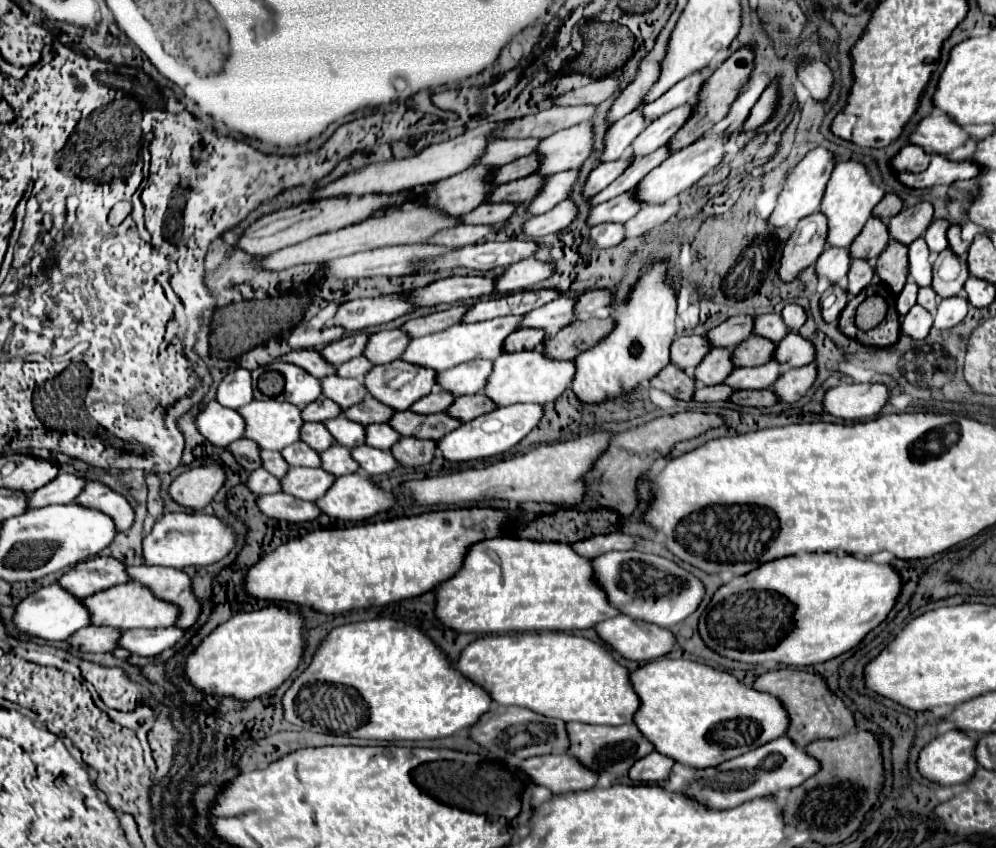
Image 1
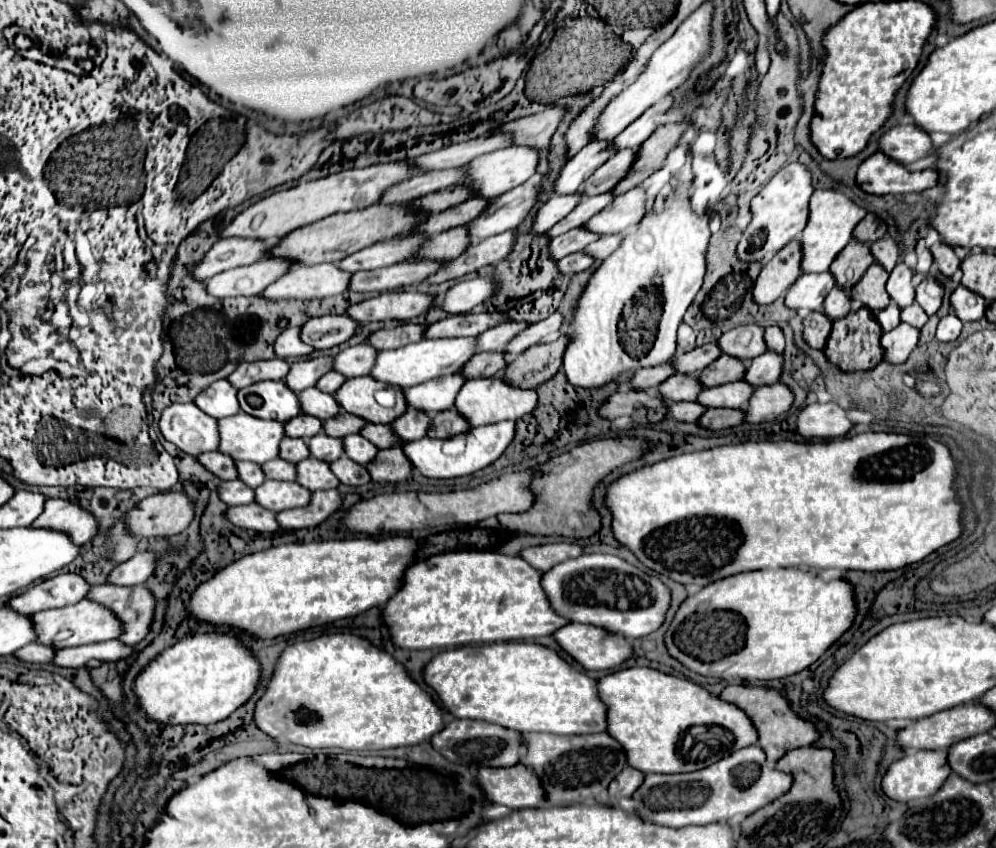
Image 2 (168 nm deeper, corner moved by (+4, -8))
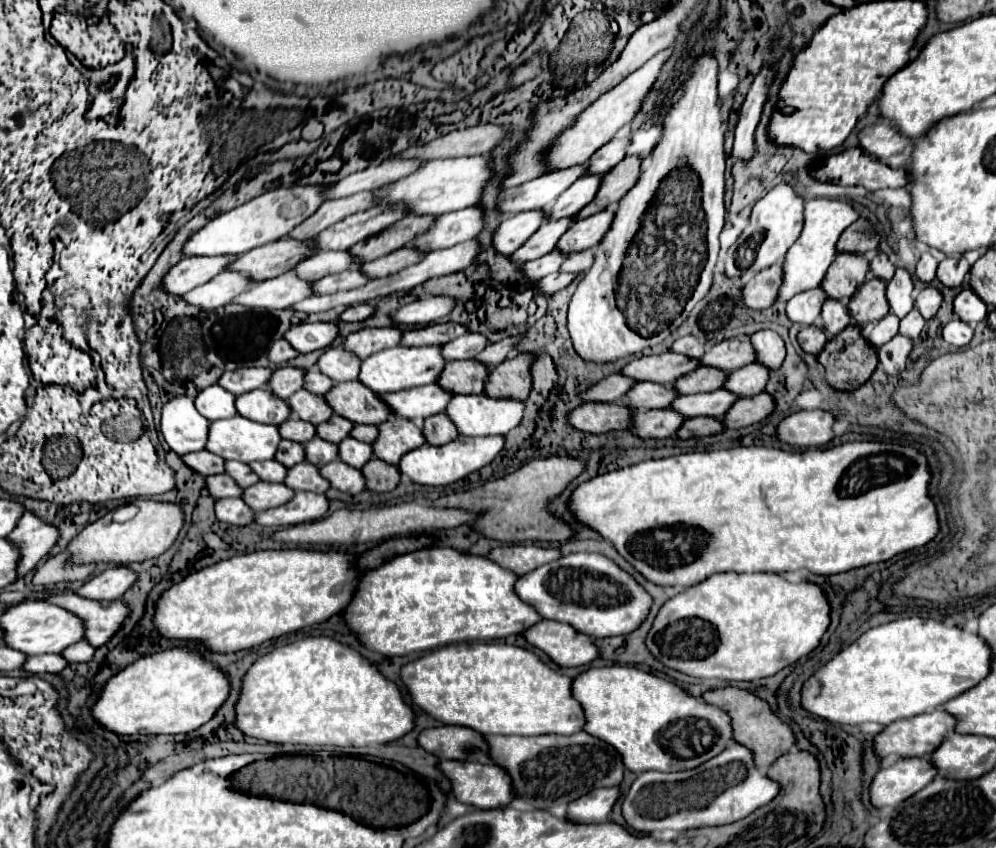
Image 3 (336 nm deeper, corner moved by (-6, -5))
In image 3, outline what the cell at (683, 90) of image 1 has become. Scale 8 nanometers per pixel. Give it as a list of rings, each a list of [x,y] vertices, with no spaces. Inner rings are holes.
[[[632,133],[628,137],[612,139],[610,143],[602,145],[602,149],[598,149],[590,157],[590,161],[588,161],[590,171],[586,175],[590,175],[590,173],[604,173],[604,171],[612,169],[614,165],[618,165],[618,161],[622,161],[626,157],[626,145],[630,145],[630,143],[632,143]]]

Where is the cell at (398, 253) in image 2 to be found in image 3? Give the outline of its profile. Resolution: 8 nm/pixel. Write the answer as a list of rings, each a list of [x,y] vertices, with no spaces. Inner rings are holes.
[[[318,251],[318,255],[312,255],[310,259],[302,261],[296,267],[296,273],[302,279],[318,281],[330,273],[340,273],[348,269],[362,269],[362,263],[354,261],[354,253],[346,251]]]

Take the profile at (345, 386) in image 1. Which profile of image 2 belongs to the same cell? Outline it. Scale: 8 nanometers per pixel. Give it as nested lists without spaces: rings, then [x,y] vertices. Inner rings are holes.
[[[306,388],[304,392],[298,392],[298,402],[304,414],[310,414],[318,420],[328,420],[340,412],[340,406],[336,404],[332,394],[324,394],[318,388]]]

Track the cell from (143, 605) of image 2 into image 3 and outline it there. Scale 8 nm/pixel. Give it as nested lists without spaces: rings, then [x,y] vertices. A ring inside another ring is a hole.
[[[76,593],[60,595],[56,599],[48,599],[48,603],[70,609],[86,623],[86,639],[94,647],[102,647],[122,629],[124,621],[130,617],[132,609],[124,599],[118,601],[88,601],[78,597]]]

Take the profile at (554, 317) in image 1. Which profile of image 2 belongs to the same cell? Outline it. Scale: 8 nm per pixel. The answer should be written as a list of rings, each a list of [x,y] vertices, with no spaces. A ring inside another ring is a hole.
[[[508,322],[492,326],[488,328],[488,332],[476,336],[476,352],[500,352],[504,344],[508,344],[508,340],[512,340],[512,336],[516,336],[524,328],[526,324],[508,324]]]

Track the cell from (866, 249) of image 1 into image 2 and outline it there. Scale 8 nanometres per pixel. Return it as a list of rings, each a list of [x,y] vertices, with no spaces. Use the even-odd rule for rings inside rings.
[[[850,240],[850,244],[836,256],[832,262],[832,268],[828,272],[834,276],[836,284],[844,290],[850,290],[866,272],[868,266],[872,266],[872,252],[868,244],[860,244],[858,240]]]

